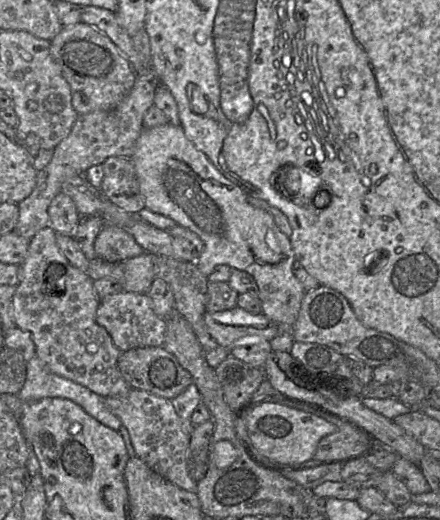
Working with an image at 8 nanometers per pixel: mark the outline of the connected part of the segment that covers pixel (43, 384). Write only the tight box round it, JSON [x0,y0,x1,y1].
[17,355,123,432]

